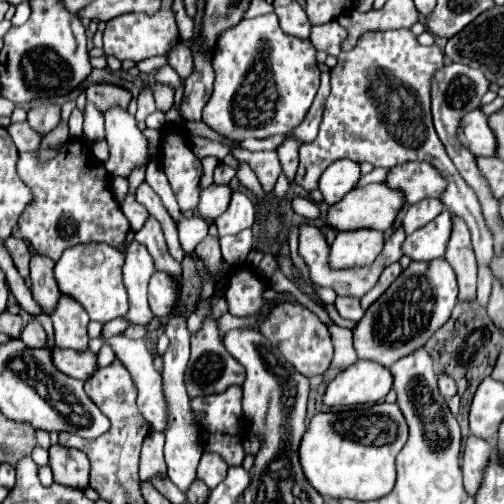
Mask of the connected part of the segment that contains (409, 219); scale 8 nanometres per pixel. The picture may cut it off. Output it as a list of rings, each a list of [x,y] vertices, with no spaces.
[[[434,197],[410,205],[410,209],[404,215],[404,223],[402,223],[406,229],[406,235],[410,235],[416,229],[430,223],[434,217],[438,217],[442,213],[442,209],[444,209],[444,205],[440,203],[440,199],[434,199]]]

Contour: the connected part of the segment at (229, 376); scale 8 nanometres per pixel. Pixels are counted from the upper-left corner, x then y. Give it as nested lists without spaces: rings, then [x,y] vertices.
[[[204,321],[204,327],[192,335],[192,355],[188,361],[188,369],[184,373],[184,385],[188,389],[188,397],[206,397],[208,393],[220,393],[232,385],[244,383],[244,367],[226,351],[226,347],[218,339],[216,321]]]

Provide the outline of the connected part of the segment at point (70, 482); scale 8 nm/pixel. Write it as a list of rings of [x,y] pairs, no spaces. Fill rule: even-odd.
[[[54,445],[50,447],[50,467],[56,483],[62,483],[72,489],[80,489],[80,491],[88,487],[90,461],[84,453]]]

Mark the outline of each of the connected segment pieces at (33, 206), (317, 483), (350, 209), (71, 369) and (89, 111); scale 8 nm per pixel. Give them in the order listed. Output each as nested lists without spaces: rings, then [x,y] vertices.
[[[68,139],[64,143],[58,145],[58,153],[48,159],[48,161],[40,161],[36,151],[28,151],[28,153],[20,153],[18,159],[18,177],[28,185],[28,189],[32,191],[34,199],[28,205],[28,209],[24,209],[24,215],[20,215],[18,227],[22,237],[42,255],[48,255],[50,259],[58,261],[60,255],[64,253],[64,249],[80,245],[80,243],[90,243],[90,241],[98,241],[98,243],[108,243],[112,247],[116,247],[118,251],[126,251],[126,235],[130,231],[130,223],[126,219],[126,215],[122,213],[120,205],[116,203],[114,195],[112,195],[112,179],[108,177],[108,173],[104,173],[104,165],[94,157],[92,149],[88,149],[88,145],[84,145],[84,141],[80,139]]]
[[[376,403],[344,409],[342,413],[318,413],[308,431],[304,433],[300,445],[300,463],[306,479],[314,485],[314,489],[326,499],[354,499],[354,501],[374,501],[388,495],[396,481],[396,455],[404,447],[408,439],[406,419],[396,403]]]
[[[372,183],[366,187],[354,187],[342,201],[326,211],[326,225],[334,231],[356,231],[356,229],[378,229],[386,231],[392,227],[400,207],[404,205],[402,193],[390,189],[386,183]]]
[[[54,347],[52,361],[58,371],[66,373],[68,377],[80,379],[80,381],[86,381],[88,377],[92,377],[92,373],[96,373],[96,369],[98,369],[96,353],[92,353],[92,351],[76,353],[74,349]]]
[[[86,101],[86,111],[84,111],[84,135],[90,141],[104,139],[104,115],[90,101]]]

